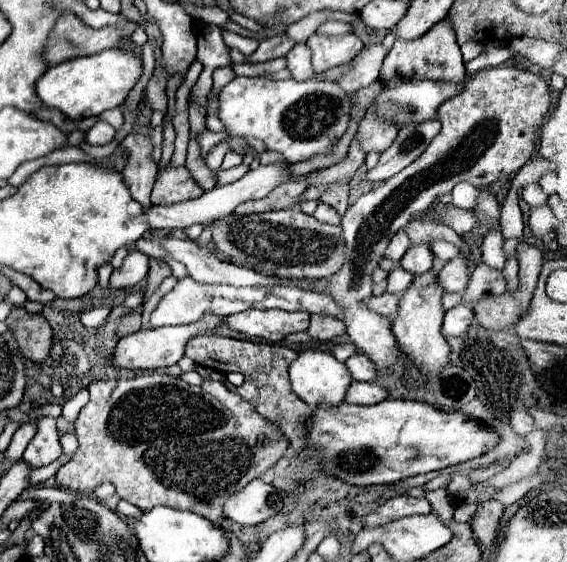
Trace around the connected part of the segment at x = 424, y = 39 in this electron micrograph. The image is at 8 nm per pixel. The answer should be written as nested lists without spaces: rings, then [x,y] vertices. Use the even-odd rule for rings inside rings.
[[[447,18],[437,22],[427,34],[423,34],[417,40],[411,42],[399,40],[393,44],[393,48],[385,56],[381,78],[393,82],[395,76],[399,76],[399,80],[451,80],[457,84],[465,78],[465,66],[461,60],[457,36],[453,34],[453,26]]]

